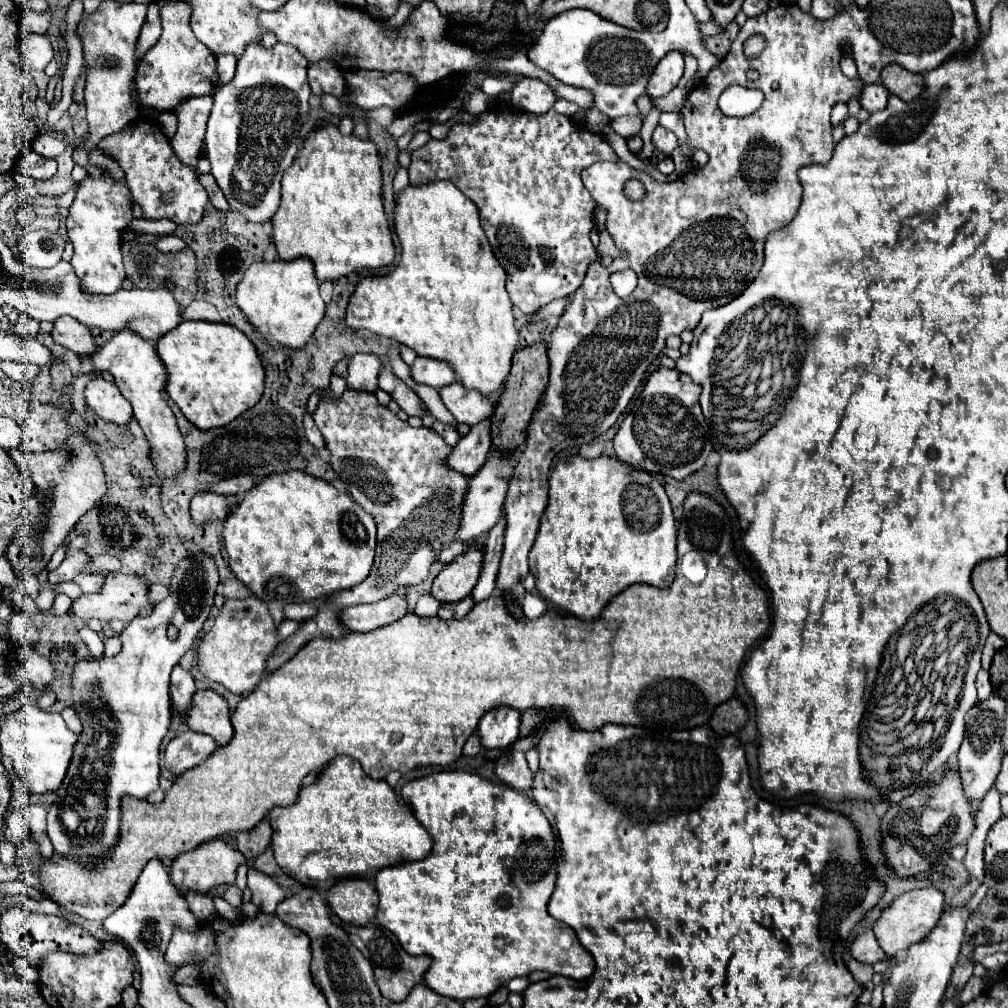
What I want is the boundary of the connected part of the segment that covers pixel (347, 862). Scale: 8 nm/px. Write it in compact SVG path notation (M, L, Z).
M345 755L335 757L313 785L303 787L295 805L275 807L269 813L269 823L273 827L271 849L279 867L303 885L317 885L321 889L329 889L337 879L355 875L373 879L383 867L425 859L433 847L425 827L413 817L413 811L407 809L405 801L389 787L389 783L369 779L361 769L361 763Z

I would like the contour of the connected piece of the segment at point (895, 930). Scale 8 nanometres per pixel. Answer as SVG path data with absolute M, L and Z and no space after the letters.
M921 887L921 889L913 889L903 893L901 897L897 897L895 901L891 901L883 911L881 917L875 921L873 931L875 937L881 945L881 949L885 951L885 955L889 959L893 959L897 953L905 951L909 945L921 941L939 921L941 911L945 905L945 897L937 887Z

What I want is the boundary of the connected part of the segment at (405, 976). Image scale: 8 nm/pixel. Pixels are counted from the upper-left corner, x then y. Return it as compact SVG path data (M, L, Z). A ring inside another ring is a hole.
M369 923L365 927L355 927L351 931L351 941L371 961L371 967L375 973L375 983L381 989L381 995L389 1001L395 1001L395 1003L405 999L409 995L409 991L417 983L423 981L423 975L431 965L431 959L425 955L411 957L409 953L405 953L405 949L399 945L395 935L387 929L381 929L377 923Z

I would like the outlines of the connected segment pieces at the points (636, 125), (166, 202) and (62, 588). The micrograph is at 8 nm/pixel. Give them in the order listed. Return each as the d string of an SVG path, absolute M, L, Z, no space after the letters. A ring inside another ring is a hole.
M619 117L611 121L611 127L617 135L621 135L623 139L635 137L641 131L641 119L639 117Z
M141 119L133 127L127 127L115 135L107 135L99 143L99 149L111 153L111 157L121 165L127 177L127 185L147 219L167 217L177 225L201 221L209 203L207 191L199 183L195 167L181 163L177 155L173 155L171 143L155 119Z
M63 582L56 586L55 588L56 594L64 593L68 595L72 600L78 598L82 591L79 586L73 582Z

